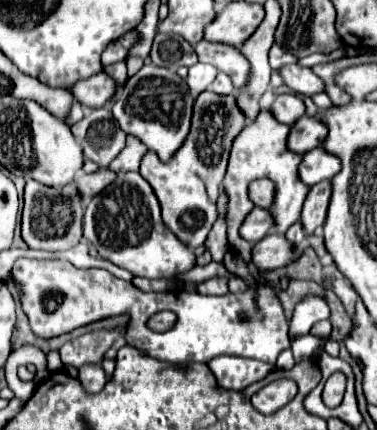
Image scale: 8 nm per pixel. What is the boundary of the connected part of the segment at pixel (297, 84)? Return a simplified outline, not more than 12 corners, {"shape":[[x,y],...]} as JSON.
{"shape":[[289,64],[279,72],[303,96],[325,92],[325,82],[309,68]]}

